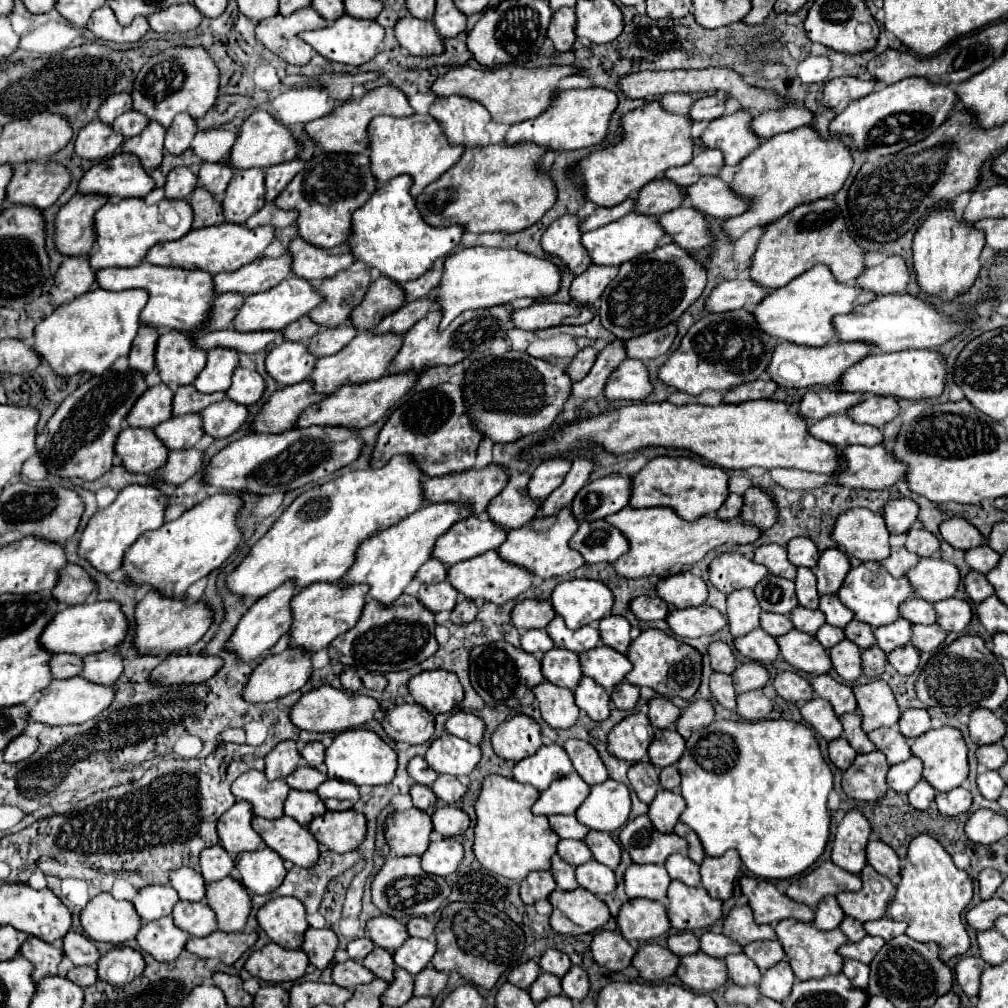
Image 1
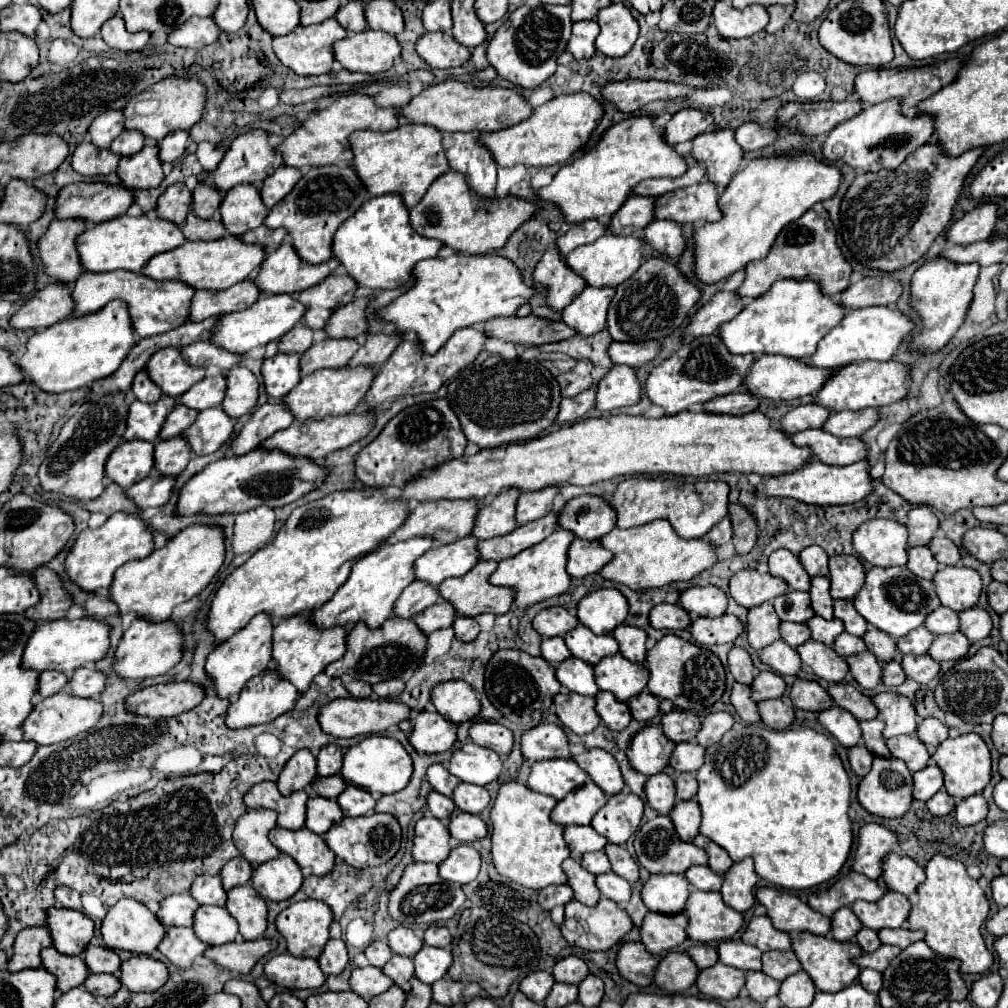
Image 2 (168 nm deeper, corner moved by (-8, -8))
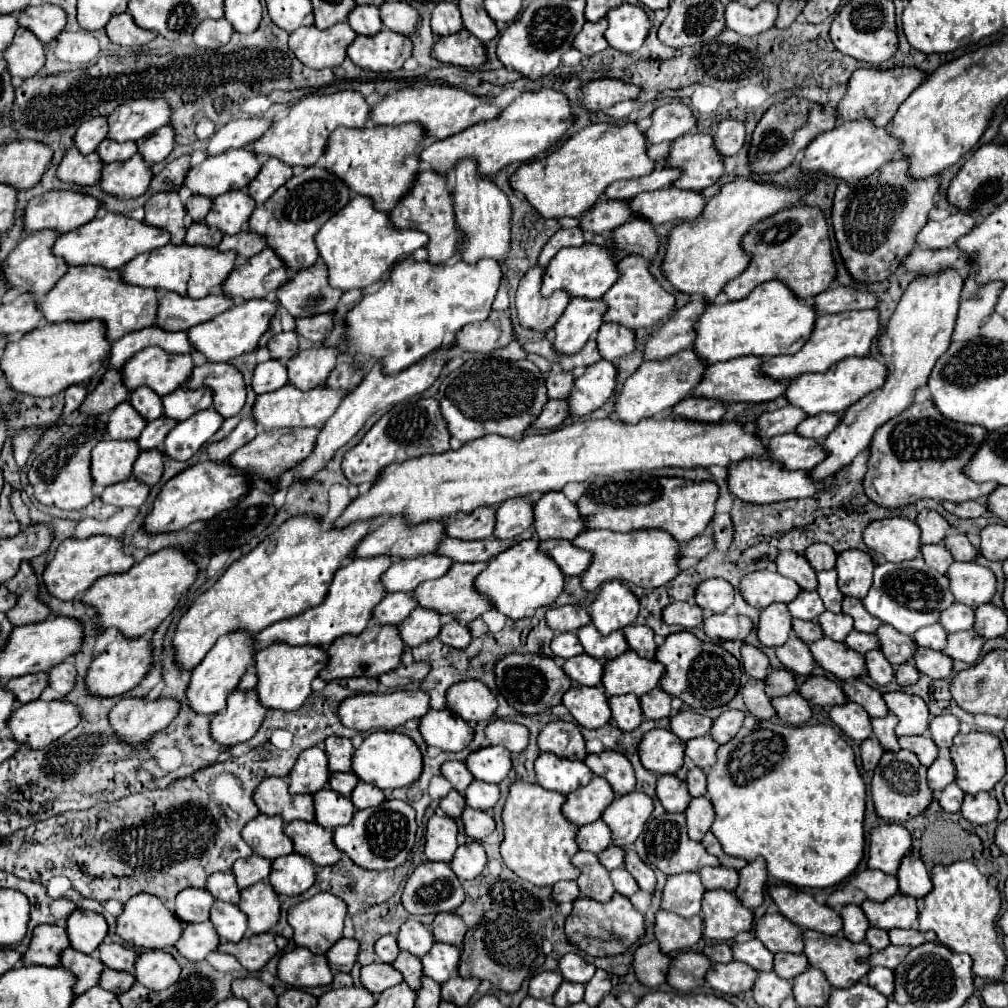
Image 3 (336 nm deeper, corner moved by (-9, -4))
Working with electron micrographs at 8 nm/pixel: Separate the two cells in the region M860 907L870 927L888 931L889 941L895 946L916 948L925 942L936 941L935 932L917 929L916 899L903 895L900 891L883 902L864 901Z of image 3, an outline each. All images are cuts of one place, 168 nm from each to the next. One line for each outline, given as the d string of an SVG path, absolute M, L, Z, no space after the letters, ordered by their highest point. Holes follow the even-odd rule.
M900 891L883 902L864 901L860 907L863 909L870 927L882 928L885 931L918 927L916 899L903 895Z
M895 928L888 931L889 941L895 946L909 946L916 948L925 942L936 941L936 934L932 931L922 931L917 928Z

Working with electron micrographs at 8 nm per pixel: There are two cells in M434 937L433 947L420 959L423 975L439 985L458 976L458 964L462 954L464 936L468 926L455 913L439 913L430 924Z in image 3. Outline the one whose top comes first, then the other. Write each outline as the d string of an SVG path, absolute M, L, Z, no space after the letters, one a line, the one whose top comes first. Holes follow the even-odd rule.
M446 912L435 915L429 927L432 929L434 941L458 947L463 946L464 936L470 930L458 914Z
M434 941L431 950L420 959L423 975L435 980L439 985L458 976L458 964L462 947Z

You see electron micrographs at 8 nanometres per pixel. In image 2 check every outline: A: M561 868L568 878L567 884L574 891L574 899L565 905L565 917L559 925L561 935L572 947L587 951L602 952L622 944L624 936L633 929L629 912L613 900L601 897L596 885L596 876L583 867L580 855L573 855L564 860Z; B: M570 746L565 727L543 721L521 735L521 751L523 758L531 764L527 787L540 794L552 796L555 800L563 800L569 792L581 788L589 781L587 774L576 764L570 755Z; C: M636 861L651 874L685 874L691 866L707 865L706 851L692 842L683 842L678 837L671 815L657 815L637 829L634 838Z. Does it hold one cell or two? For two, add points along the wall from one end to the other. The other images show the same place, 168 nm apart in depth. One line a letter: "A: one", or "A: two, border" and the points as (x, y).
A: two, border (601, 897), (594, 906), (588, 906), (578, 899), (574, 899)
B: two, border (572, 759), (558, 757), (535, 761), (531, 764)
C: one

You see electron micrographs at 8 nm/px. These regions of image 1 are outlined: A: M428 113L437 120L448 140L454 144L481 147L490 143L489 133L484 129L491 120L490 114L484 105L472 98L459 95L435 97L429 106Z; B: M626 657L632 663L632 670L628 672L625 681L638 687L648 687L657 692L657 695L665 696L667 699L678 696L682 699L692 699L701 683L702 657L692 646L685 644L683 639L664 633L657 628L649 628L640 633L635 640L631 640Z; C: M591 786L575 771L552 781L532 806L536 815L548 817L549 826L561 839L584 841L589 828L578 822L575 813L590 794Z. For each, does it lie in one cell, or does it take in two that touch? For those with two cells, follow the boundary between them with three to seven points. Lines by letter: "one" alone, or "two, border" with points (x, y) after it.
A: one
B: one
C: two, border (574, 815), (557, 813), (547, 816)

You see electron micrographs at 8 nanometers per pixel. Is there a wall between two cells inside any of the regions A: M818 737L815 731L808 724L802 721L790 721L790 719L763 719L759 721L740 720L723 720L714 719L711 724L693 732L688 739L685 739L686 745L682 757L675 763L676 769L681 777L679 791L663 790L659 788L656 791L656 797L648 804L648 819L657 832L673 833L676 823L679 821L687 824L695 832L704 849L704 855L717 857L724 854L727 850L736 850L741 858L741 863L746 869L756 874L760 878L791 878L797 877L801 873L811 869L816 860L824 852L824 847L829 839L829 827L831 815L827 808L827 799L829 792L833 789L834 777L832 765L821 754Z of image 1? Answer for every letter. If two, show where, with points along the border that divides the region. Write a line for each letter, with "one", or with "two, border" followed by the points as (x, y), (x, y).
A: two, border (679, 791), (684, 800), (684, 808), (678, 818), (679, 820)

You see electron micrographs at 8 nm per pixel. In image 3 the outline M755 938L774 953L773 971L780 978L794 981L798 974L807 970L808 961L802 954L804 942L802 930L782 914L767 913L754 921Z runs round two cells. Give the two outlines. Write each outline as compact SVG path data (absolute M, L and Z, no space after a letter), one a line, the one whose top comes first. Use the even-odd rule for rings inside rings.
M778 912L764 914L755 920L753 932L769 952L803 952L802 930Z
M774 953L773 971L780 978L788 981L794 981L798 974L807 970L808 961L802 953Z

